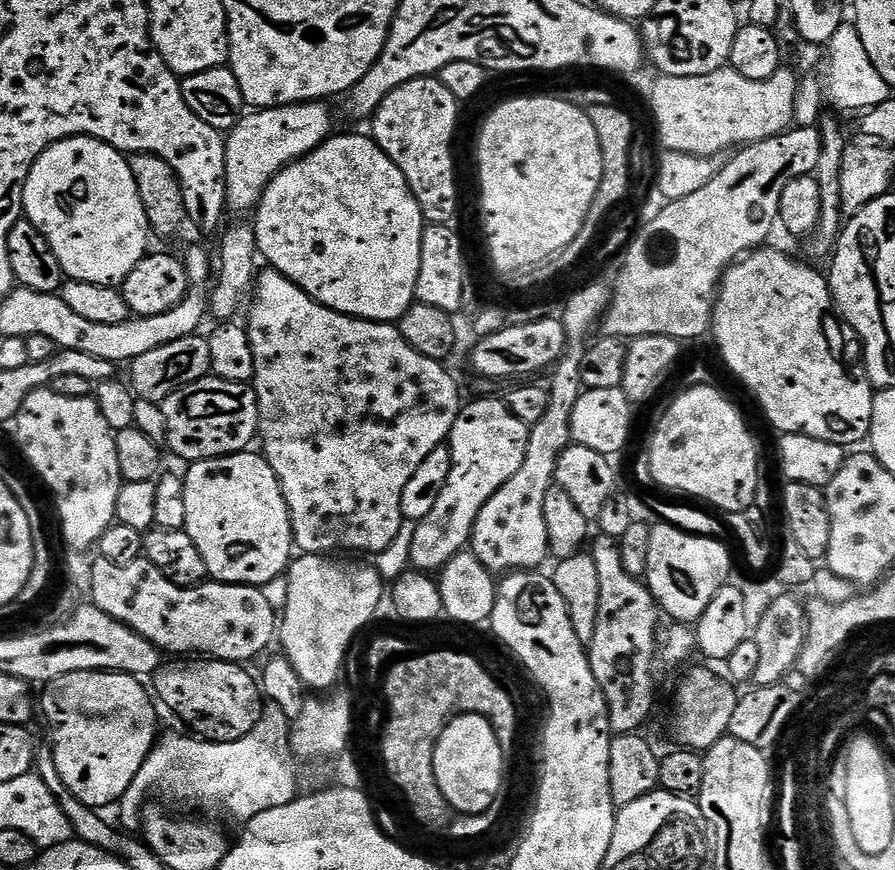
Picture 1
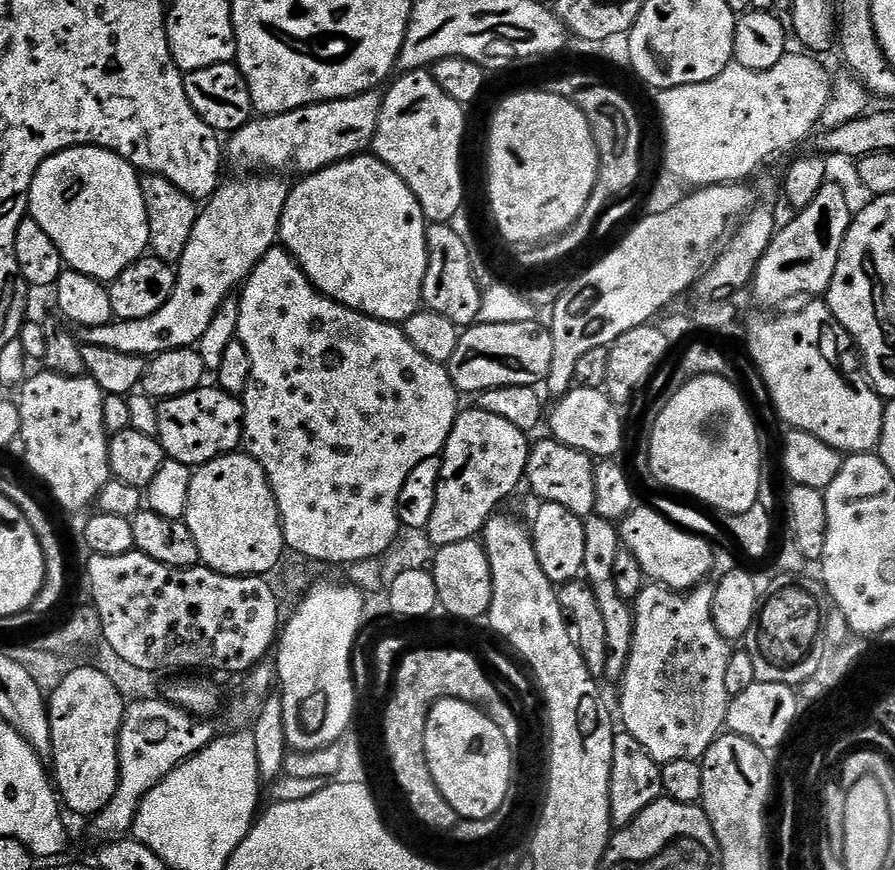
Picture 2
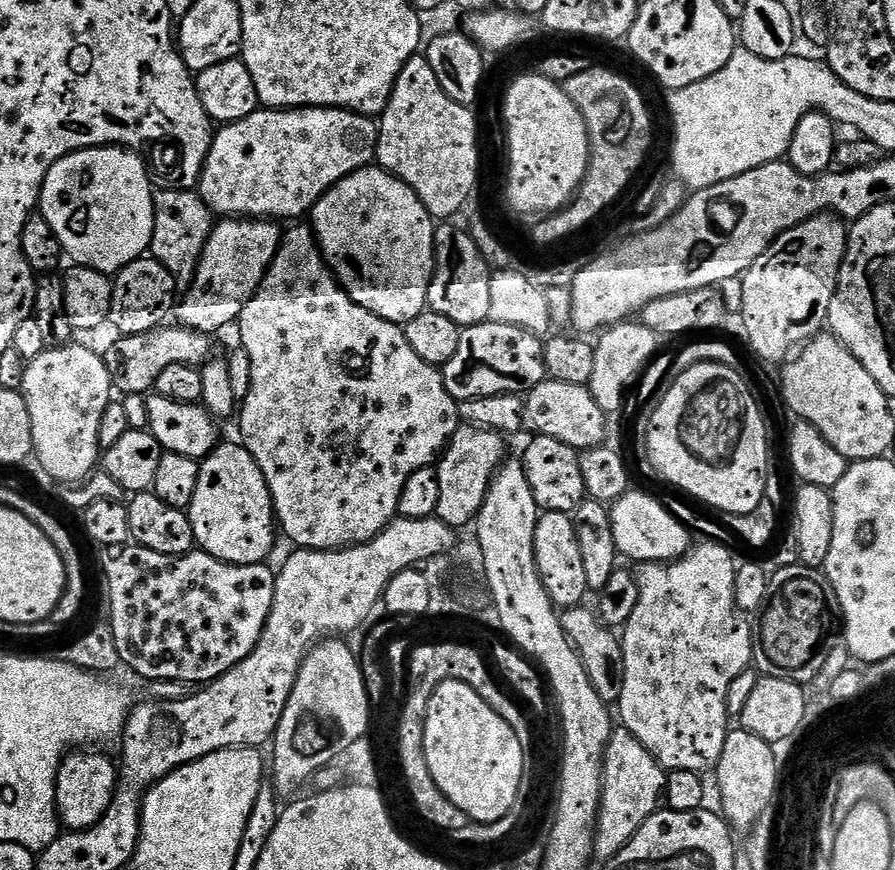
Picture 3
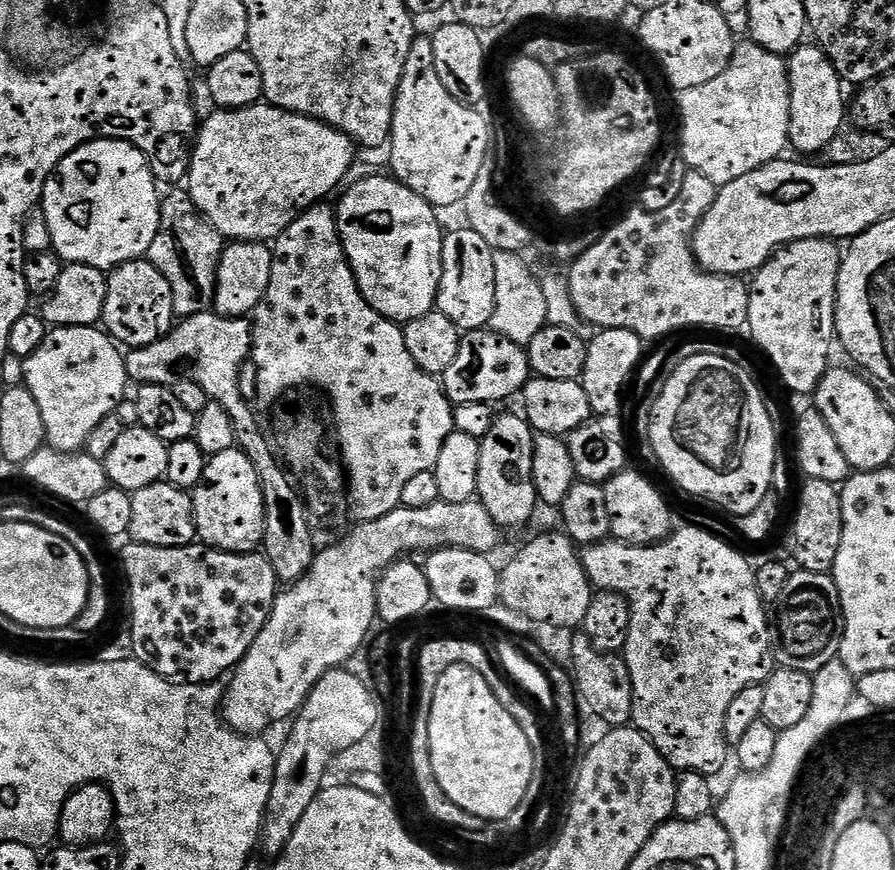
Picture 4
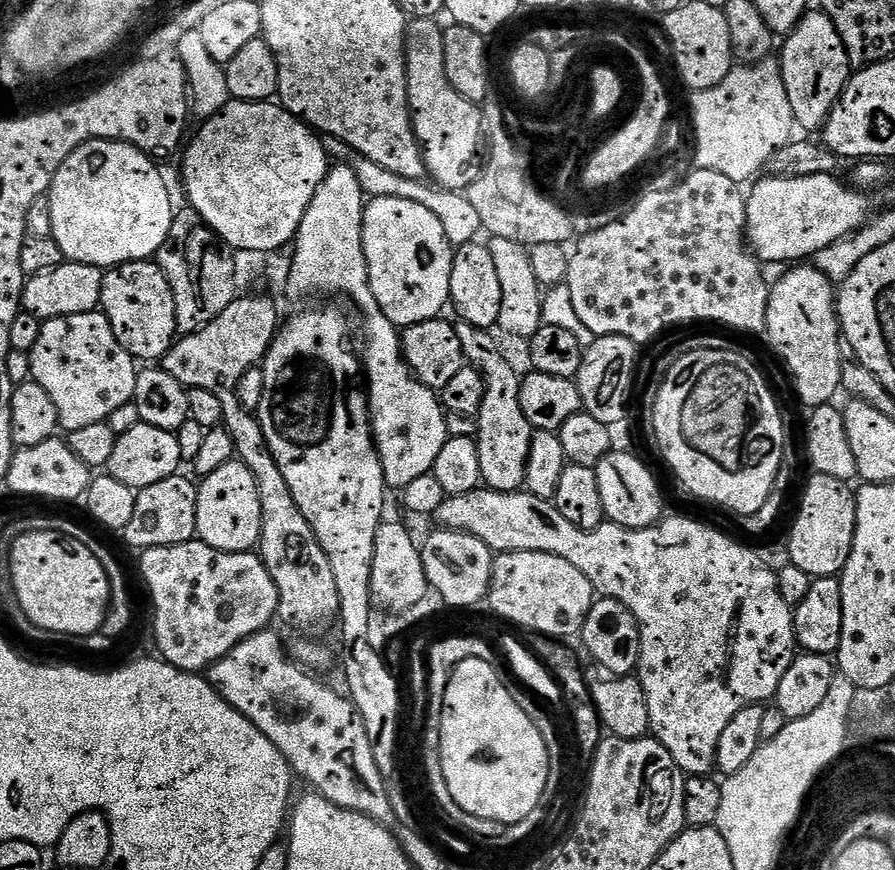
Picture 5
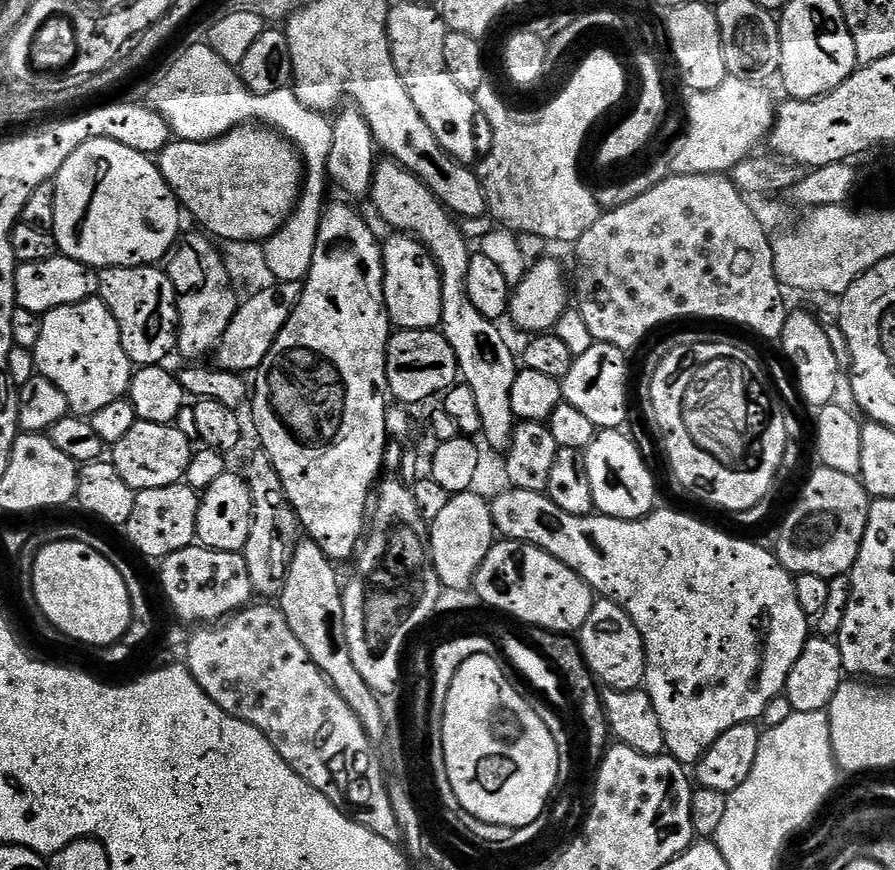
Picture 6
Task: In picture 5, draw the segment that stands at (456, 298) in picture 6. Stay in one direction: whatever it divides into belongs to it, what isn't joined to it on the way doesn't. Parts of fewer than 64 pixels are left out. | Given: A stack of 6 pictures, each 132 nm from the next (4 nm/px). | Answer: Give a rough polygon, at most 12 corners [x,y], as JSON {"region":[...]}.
{"region":[[456,324],[484,378],[476,413],[481,481],[524,488],[534,431],[511,359],[491,331]]}

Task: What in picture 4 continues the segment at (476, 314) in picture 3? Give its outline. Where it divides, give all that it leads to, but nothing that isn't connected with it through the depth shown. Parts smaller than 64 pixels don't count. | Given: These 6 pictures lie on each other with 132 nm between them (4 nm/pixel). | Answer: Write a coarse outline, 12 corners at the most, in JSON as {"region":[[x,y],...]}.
{"region":[[478,230],[445,231],[436,308],[461,333],[489,327],[494,254]]}

